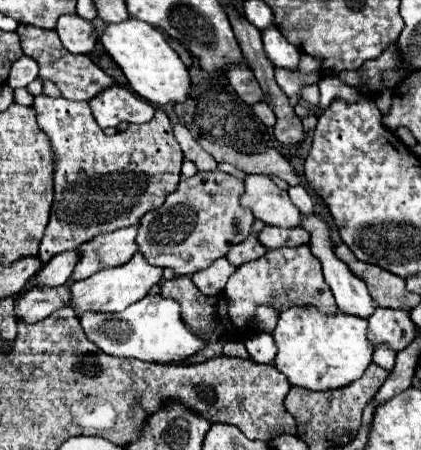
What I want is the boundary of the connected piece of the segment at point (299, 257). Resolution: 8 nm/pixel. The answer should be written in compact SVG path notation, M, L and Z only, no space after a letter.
M307 245L299 247L283 247L267 251L263 257L249 261L241 265L227 281L225 297L229 299L229 316L240 330L251 326L251 319L255 317L255 311L259 305L269 305L277 309L279 313L293 307L293 305L313 305L321 313L339 313L335 307L333 293L329 291L329 285L323 279L321 263L315 259L315 255L309 251Z

